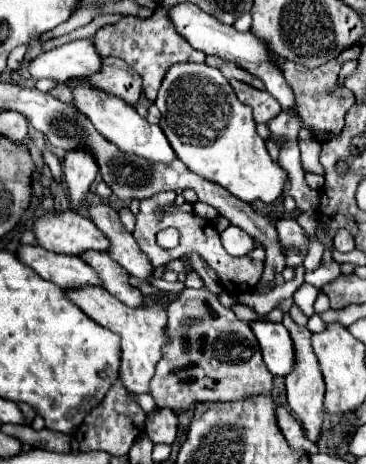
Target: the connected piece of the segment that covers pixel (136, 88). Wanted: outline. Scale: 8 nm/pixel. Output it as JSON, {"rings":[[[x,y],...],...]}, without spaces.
{"rings":[[[104,58],[104,72],[98,72],[98,76],[84,78],[92,86],[114,94],[128,104],[136,104],[142,94],[142,78],[138,72],[134,72],[124,60],[120,58]]]}

